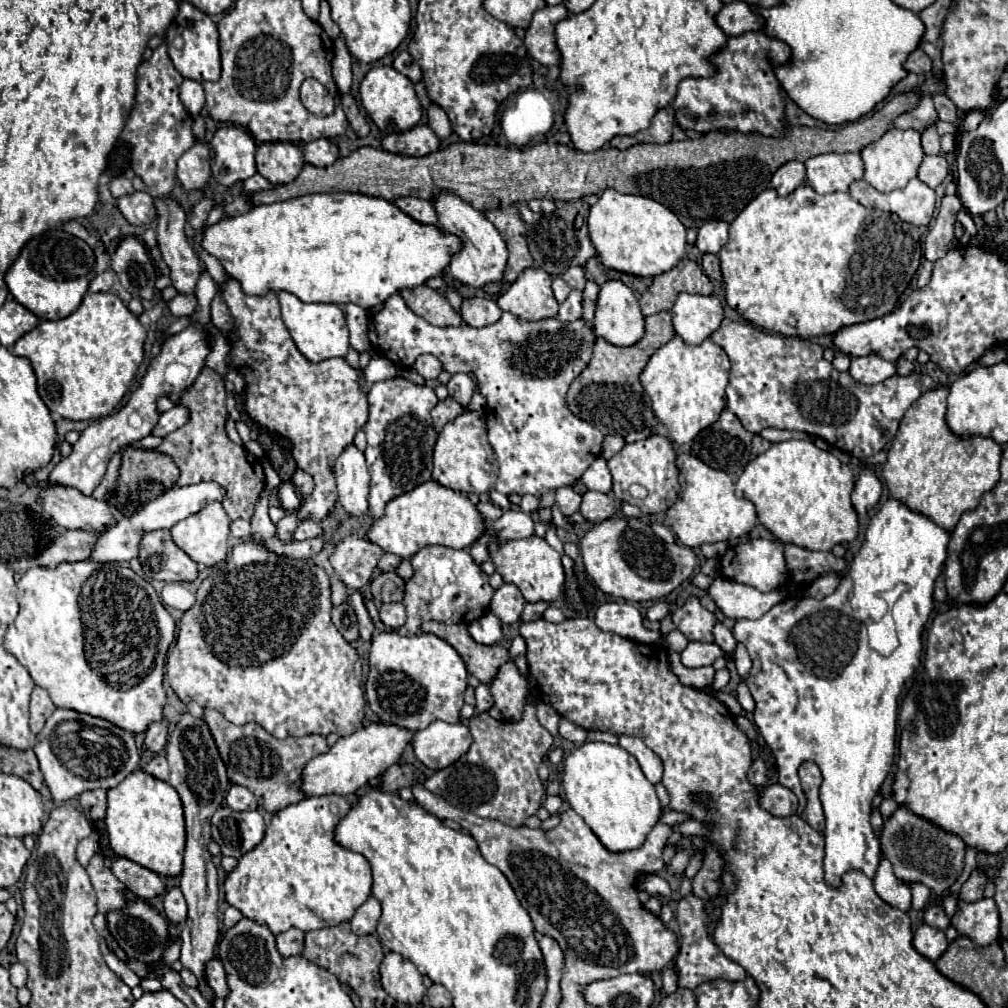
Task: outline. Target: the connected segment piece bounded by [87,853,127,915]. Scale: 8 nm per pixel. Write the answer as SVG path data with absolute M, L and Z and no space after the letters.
M101 853L93 855L93 859L87 865L87 873L91 877L93 887L97 887L97 905L99 913L105 915L109 911L115 911L117 907L125 907L125 885L111 873L109 865L105 863L105 857Z

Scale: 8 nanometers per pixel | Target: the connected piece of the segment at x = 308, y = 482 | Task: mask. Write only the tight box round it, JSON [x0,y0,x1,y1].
[291,469,313,497]

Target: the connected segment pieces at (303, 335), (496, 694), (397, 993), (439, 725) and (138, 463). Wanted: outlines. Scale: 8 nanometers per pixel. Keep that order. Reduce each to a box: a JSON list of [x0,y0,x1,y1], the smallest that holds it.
[[279,291,349,363],[491,661,529,721],[381,953,427,1005],[413,721,473,769],[115,447,179,497]]

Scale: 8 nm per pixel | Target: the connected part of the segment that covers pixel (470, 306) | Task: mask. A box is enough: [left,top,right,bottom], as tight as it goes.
[461,297,501,327]

